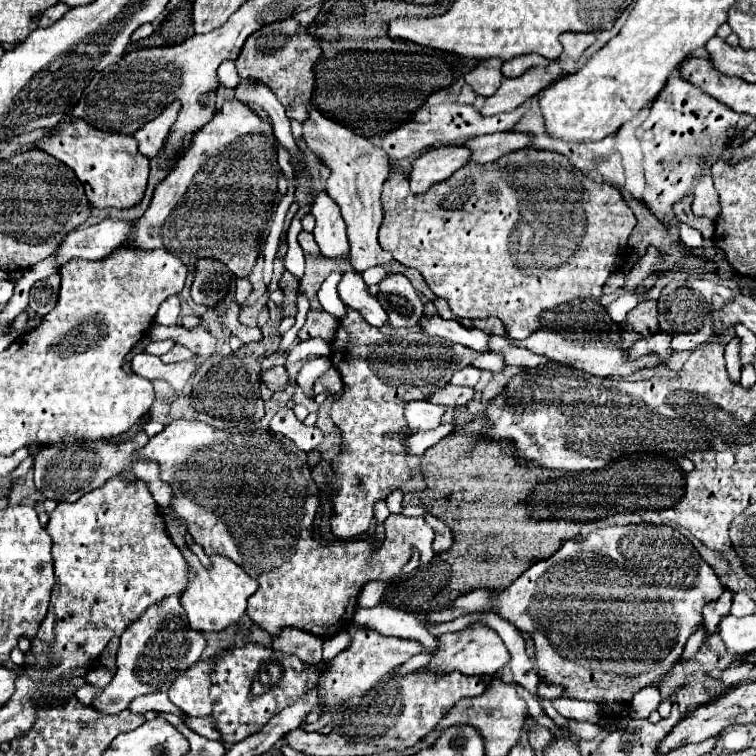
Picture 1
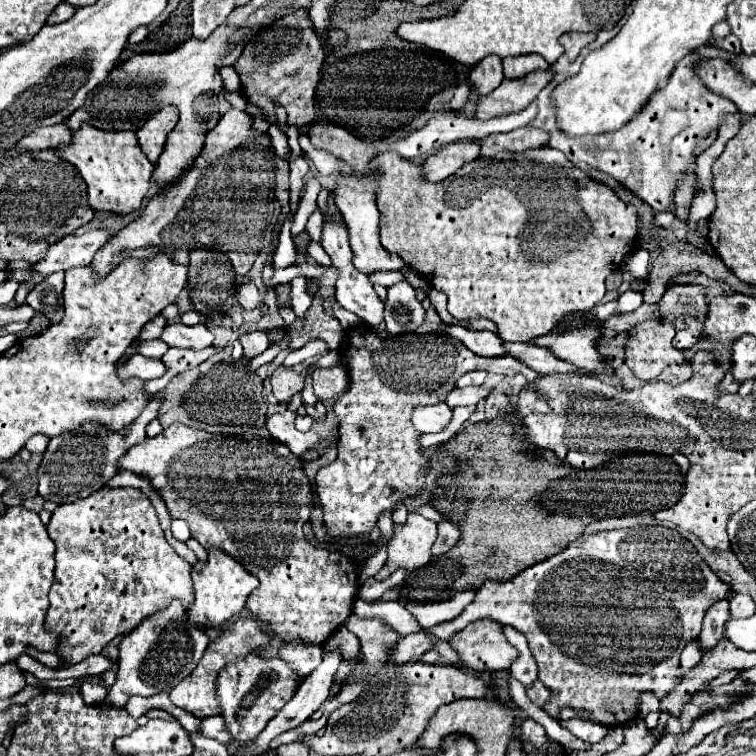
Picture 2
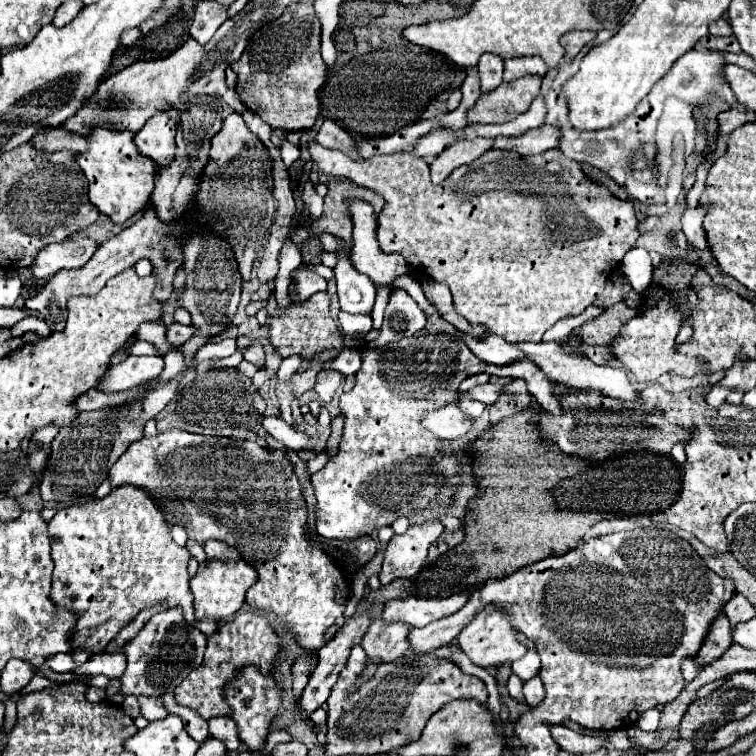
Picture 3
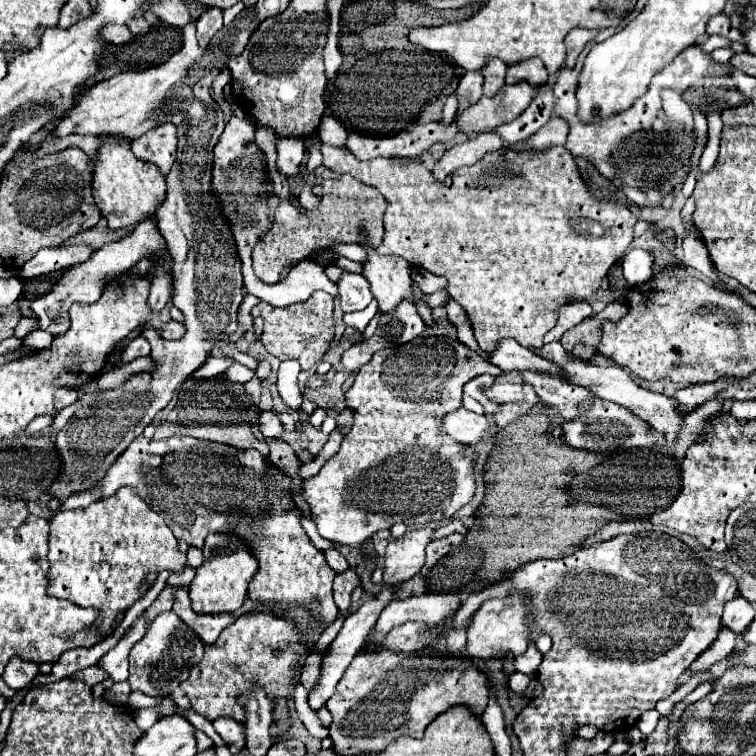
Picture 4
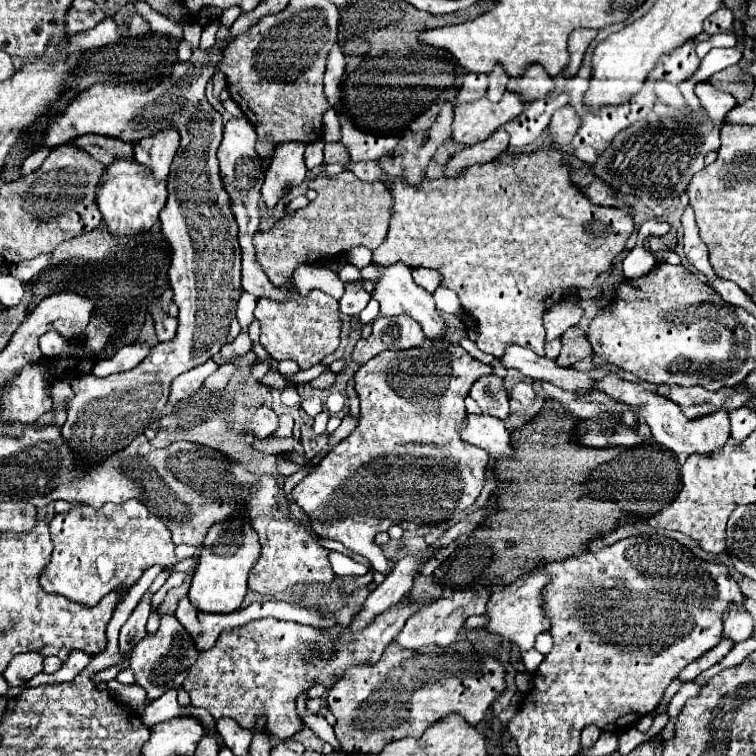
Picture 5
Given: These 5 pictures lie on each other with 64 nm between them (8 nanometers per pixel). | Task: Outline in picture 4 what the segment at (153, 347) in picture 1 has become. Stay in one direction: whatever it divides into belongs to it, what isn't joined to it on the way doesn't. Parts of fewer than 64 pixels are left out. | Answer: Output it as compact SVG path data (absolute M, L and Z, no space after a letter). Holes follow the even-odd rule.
M138 336L138 338L134 338L134 340L122 350L120 364L126 364L126 362L130 362L130 360L134 360L134 358L148 356L148 354L150 354L150 344L148 344L142 336Z

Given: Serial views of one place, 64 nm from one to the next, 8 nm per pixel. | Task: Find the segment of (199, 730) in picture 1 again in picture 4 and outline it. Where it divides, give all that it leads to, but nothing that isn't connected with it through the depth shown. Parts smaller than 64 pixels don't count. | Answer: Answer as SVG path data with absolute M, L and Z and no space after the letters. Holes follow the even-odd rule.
M216 718L214 722L214 730L220 734L220 738L224 740L224 744L230 746L230 752L232 754L238 754L242 748L244 748L244 728L232 720L232 718Z

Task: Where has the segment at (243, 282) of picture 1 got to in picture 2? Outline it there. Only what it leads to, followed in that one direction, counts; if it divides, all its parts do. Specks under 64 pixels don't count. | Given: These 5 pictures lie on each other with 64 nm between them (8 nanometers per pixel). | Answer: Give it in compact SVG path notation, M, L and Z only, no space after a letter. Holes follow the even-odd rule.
M251 282L244 285L238 284L235 296L245 310L253 310L261 304L258 289Z

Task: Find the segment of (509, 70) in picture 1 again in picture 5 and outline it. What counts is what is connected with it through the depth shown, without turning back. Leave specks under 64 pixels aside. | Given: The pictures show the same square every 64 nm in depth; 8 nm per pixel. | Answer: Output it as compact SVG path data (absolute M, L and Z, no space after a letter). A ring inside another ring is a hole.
M532 64L520 76L510 76L508 90L520 94L526 102L530 102L550 94L554 90L554 82L540 64Z

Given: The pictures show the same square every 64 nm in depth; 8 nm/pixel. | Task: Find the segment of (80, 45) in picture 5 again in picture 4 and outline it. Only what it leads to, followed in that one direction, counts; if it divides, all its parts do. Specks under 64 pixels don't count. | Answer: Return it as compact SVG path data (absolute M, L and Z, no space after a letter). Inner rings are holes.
M110 24L102 30L102 36L112 42L112 44L126 44L132 38L132 32L128 30L128 26L118 26L118 24Z

